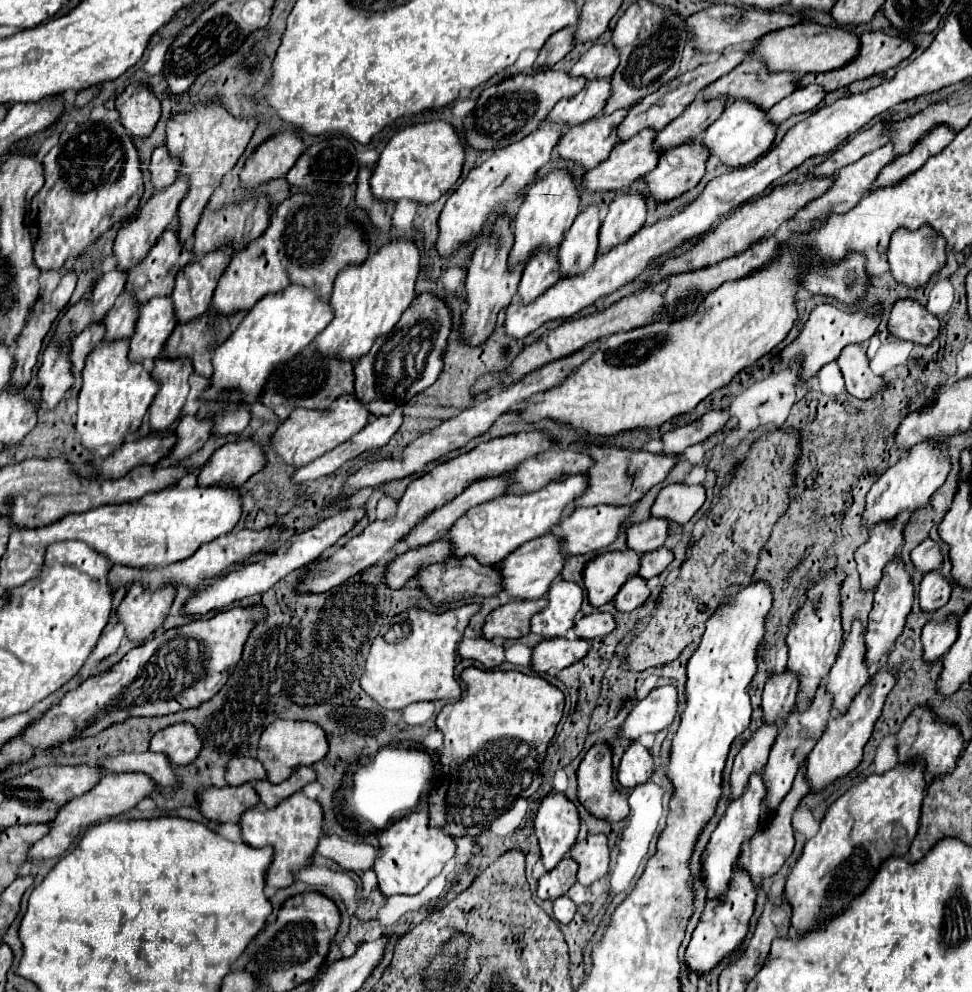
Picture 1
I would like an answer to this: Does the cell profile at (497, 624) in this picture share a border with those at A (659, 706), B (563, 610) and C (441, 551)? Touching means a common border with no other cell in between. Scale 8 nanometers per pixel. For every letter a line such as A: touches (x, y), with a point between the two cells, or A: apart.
A: apart
B: touches (536, 613)
C: apart

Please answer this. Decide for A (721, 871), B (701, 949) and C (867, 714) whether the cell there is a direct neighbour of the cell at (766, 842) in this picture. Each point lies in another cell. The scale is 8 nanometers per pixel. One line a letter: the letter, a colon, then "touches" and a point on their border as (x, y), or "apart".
A: touches (748, 838)
B: touches (744, 870)
C: touches (806, 777)

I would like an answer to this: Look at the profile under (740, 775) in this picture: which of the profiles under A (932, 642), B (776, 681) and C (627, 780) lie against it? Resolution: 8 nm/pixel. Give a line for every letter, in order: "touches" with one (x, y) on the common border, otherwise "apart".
A: apart
B: touches (771, 720)
C: apart

